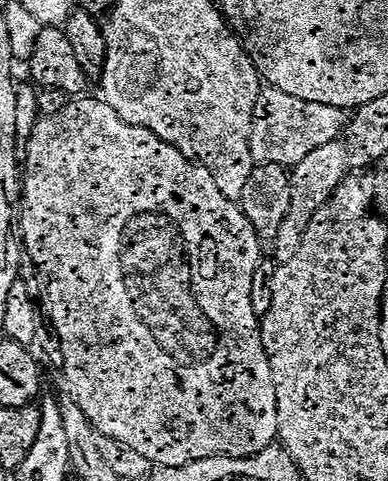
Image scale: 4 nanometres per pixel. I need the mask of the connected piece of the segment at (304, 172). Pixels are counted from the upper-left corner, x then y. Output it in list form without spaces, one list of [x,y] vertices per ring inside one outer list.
[[[341,141],[324,144],[324,148],[318,148],[316,152],[312,152],[312,156],[307,156],[300,160],[300,164],[292,167],[292,204],[288,207],[288,216],[284,216],[284,224],[280,224],[280,232],[272,243],[275,263],[284,264],[292,260],[296,252],[300,252],[300,244],[304,244],[304,236],[308,233],[308,224],[312,224],[316,212],[329,203],[338,186],[345,183],[347,178],[346,148]]]

